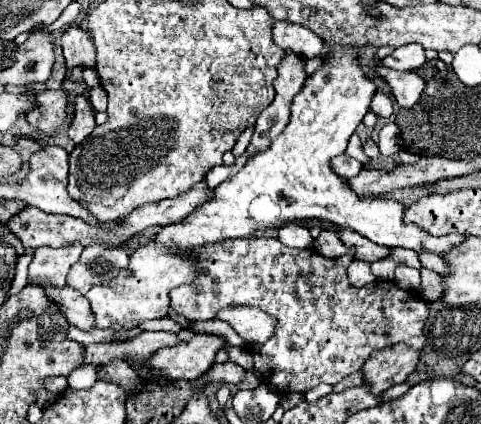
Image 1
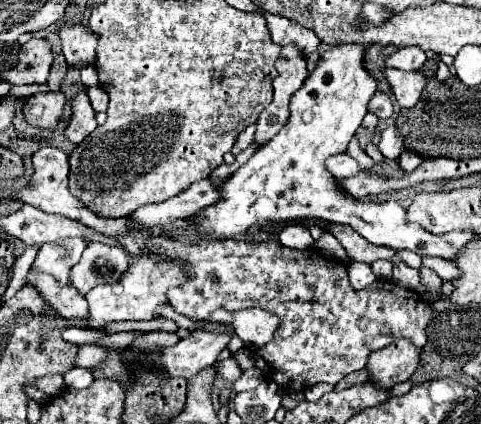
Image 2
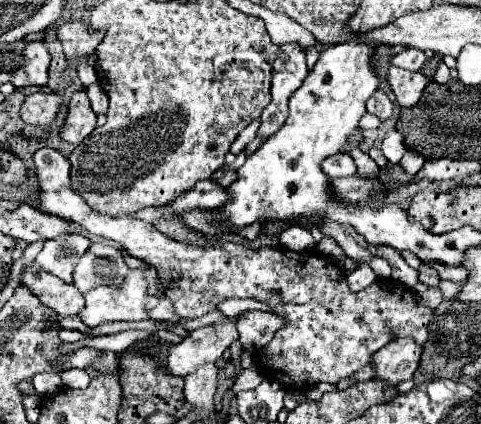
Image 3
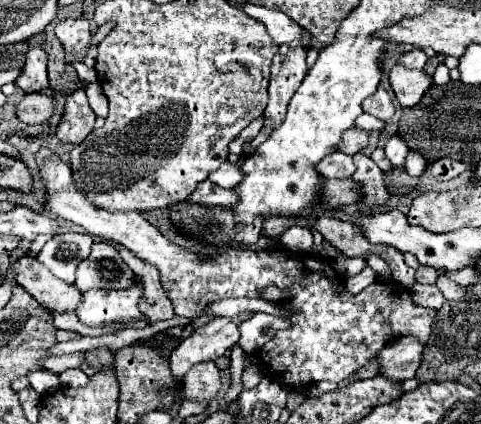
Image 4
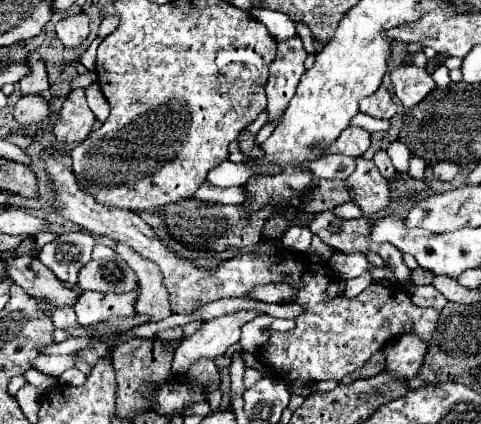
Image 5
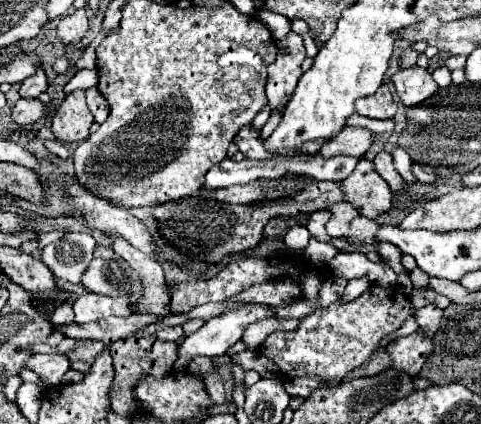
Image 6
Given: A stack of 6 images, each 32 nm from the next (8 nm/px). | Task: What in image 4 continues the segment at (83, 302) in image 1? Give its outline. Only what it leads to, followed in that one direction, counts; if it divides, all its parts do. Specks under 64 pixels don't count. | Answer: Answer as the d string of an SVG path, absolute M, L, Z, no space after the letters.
M20 258L14 268L18 268L14 274L18 284L24 286L42 306L54 312L76 312L82 294L72 284L64 284L60 278L52 276L52 272L48 272L38 260Z

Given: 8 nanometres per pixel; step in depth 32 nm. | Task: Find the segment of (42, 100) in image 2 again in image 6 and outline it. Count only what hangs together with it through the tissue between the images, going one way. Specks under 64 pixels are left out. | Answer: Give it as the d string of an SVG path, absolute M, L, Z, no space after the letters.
M20 98L12 106L12 120L16 124L34 124L46 116L46 106L40 98Z

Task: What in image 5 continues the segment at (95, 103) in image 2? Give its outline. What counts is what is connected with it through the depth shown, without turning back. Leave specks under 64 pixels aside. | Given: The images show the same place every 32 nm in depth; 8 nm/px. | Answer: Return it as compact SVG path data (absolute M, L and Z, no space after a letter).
M94 82L94 84L90 84L90 86L86 88L86 98L88 98L88 106L90 106L90 110L96 114L96 118L104 122L104 120L108 118L108 102L106 102L104 94L100 92L98 82Z

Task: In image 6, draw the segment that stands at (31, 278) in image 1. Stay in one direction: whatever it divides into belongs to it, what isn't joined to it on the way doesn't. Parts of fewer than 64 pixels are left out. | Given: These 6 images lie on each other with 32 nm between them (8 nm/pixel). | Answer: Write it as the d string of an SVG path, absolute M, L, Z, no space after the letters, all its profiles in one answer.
M68 232L58 242L42 248L42 262L54 272L54 276L72 284L80 282L84 268L92 260L96 240L88 232Z

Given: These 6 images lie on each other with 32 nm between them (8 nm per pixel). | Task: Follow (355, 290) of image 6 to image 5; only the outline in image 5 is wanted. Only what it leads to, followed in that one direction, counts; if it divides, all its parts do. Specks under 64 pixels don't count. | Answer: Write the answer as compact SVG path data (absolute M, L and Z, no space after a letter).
M366 270L366 272L364 272L362 276L358 276L358 278L346 280L346 290L344 290L344 294L346 294L348 298L358 296L368 284L372 284L372 272L370 272L370 270Z

